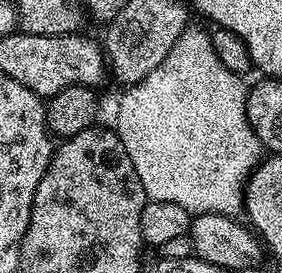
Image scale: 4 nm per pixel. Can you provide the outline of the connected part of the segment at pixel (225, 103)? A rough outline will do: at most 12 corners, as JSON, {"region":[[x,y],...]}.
{"region":[[188,28],[114,129],[148,199],[244,210],[249,87]]}

